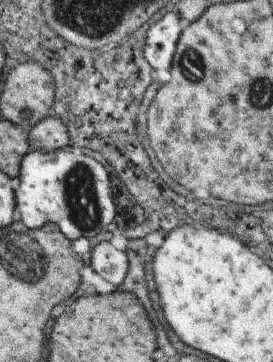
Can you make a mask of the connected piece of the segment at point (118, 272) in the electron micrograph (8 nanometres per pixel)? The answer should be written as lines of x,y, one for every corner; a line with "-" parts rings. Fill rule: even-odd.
110,241
98,243
92,253
92,269
105,281
119,286
128,273
128,257
124,251
118,251

